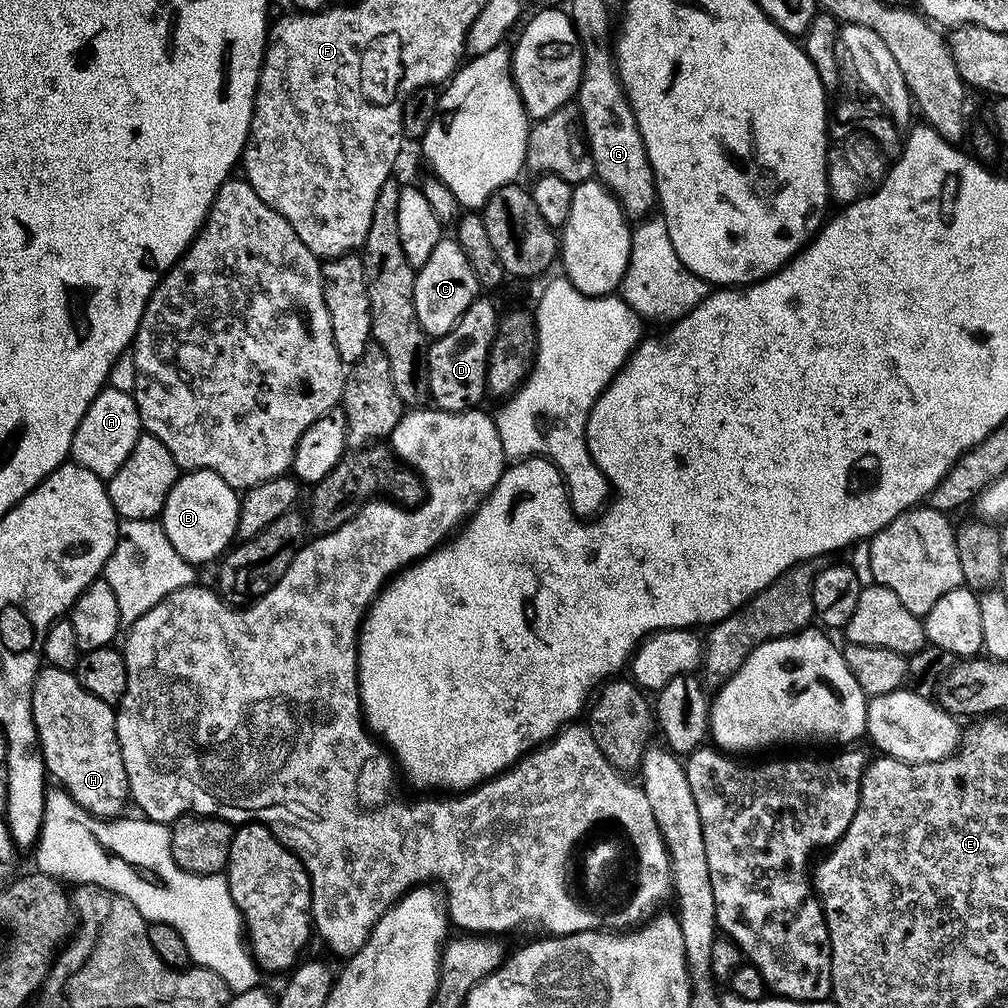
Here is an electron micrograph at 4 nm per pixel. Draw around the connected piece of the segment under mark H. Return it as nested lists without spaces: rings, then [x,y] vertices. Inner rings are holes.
[[[44,666],[32,687],[32,713],[49,777],[90,815],[102,820],[119,817],[130,797],[116,729],[117,709],[94,698],[72,672]]]

